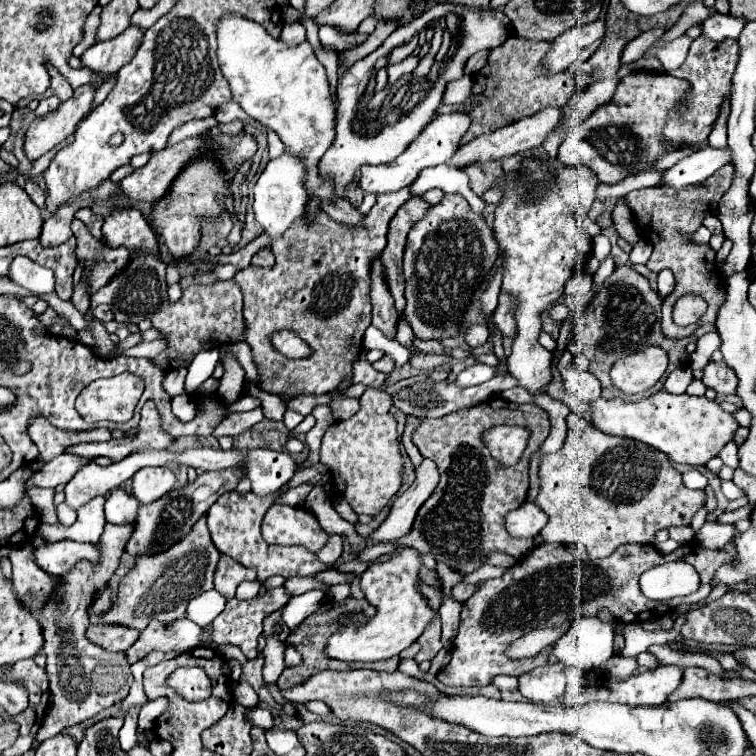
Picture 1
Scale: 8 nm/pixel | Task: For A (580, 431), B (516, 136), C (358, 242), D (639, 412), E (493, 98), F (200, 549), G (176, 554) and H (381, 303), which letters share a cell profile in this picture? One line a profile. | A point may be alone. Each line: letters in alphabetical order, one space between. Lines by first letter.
A
B
C
D
E
F G
H

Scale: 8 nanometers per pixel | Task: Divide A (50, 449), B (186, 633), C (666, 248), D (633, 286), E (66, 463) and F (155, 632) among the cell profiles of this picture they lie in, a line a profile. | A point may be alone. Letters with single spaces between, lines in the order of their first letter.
A
B F
C
D
E

